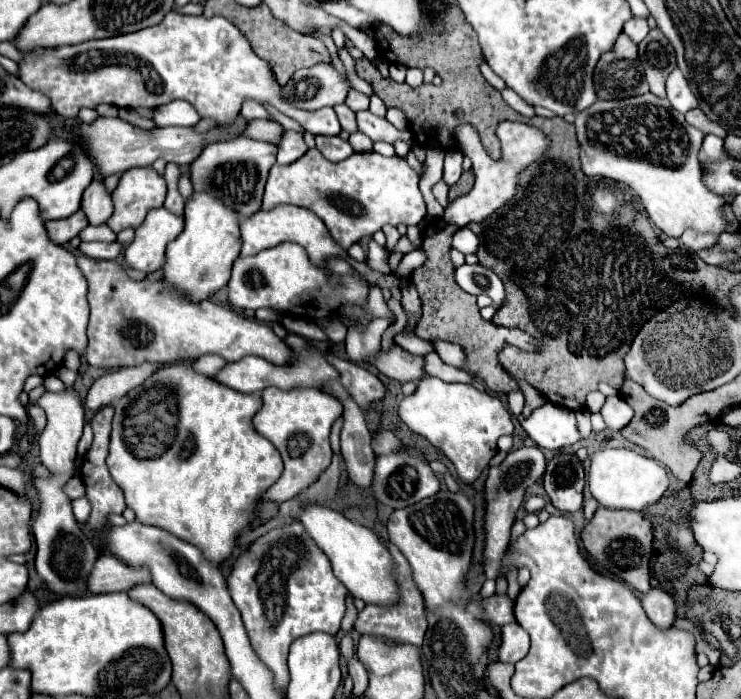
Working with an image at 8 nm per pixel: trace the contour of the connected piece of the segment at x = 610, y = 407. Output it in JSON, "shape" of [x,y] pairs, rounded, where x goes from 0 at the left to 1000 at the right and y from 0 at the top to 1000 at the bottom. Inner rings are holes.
{"shape":[[[830,565],[819,569],[811,595],[822,615],[838,617],[852,602],[856,589],[837,565]]]}

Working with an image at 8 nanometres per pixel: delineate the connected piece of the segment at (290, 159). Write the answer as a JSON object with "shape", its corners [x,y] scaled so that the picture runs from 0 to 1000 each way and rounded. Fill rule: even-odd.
{"shape":[[[387,186],[379,206],[377,206],[377,220],[374,220],[374,235],[395,235],[414,217],[414,206],[409,203],[409,195],[404,189]]]}

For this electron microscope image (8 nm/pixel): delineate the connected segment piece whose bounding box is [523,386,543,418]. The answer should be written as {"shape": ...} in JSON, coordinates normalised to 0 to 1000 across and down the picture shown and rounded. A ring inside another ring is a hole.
{"shape":[[[717,552],[717,561],[714,564],[709,564],[709,587],[706,587],[706,595],[711,598],[714,595],[714,589],[719,589],[722,584],[727,584],[733,578],[733,567]]]}

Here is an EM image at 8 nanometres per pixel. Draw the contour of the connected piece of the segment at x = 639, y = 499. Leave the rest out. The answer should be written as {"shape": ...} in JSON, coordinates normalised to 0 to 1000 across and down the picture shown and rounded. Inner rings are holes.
{"shape":[[[849,641],[811,644],[798,652],[795,667],[795,701],[803,715],[816,727],[854,727],[868,732],[876,721],[884,721],[903,698],[900,672],[881,655],[868,652]]]}

